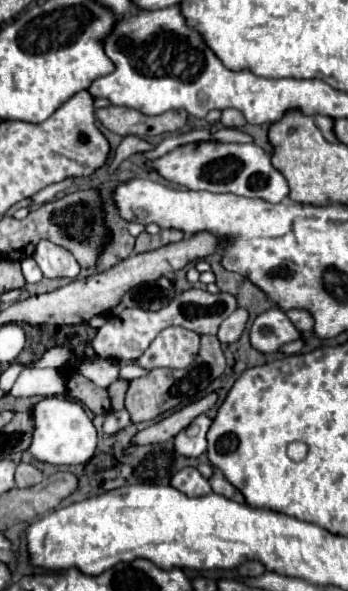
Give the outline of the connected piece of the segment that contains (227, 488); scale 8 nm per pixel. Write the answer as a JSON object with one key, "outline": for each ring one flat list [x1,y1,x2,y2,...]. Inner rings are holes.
{"outline":[[214,469,214,473,212,473,212,477,208,479,210,481,210,485,212,485,212,491,214,493,218,493,218,495,224,495,224,497,228,497,228,499,232,499,232,501,238,501,238,503,244,503,244,497,242,497,242,493,232,485,232,483,228,483,226,481,226,477,218,471,218,469]]}

